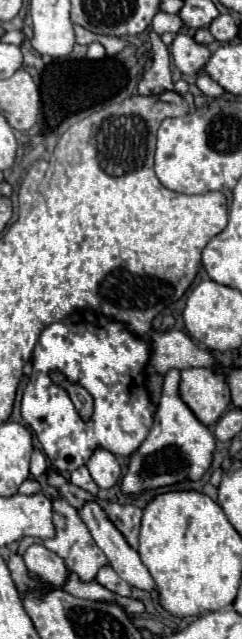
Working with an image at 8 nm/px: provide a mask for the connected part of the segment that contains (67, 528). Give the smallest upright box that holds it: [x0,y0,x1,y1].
[44,498,108,580]

